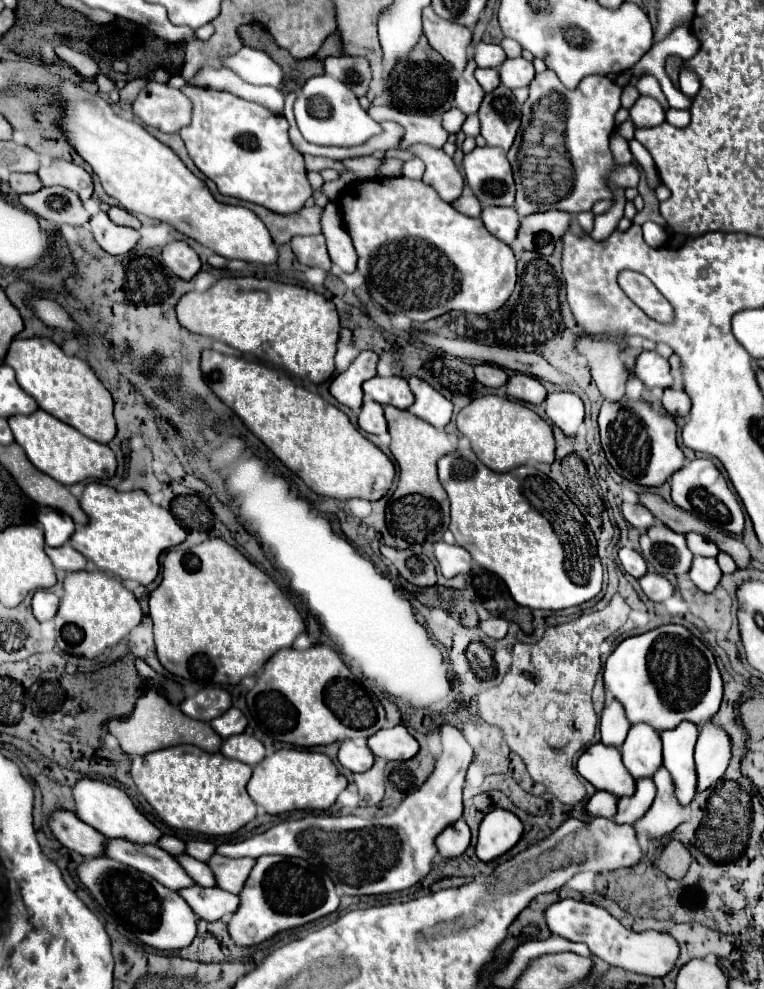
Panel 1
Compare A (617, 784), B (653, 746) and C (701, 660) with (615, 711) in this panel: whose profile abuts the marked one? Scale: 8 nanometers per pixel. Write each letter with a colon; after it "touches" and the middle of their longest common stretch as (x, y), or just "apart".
A: touches (609, 745)
B: touches (626, 735)
C: touches (623, 707)

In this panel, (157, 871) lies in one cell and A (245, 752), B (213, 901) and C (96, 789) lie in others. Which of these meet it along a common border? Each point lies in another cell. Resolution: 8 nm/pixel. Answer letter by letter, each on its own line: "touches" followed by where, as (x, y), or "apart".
A: apart
B: touches (187, 887)
C: touches (131, 841)

